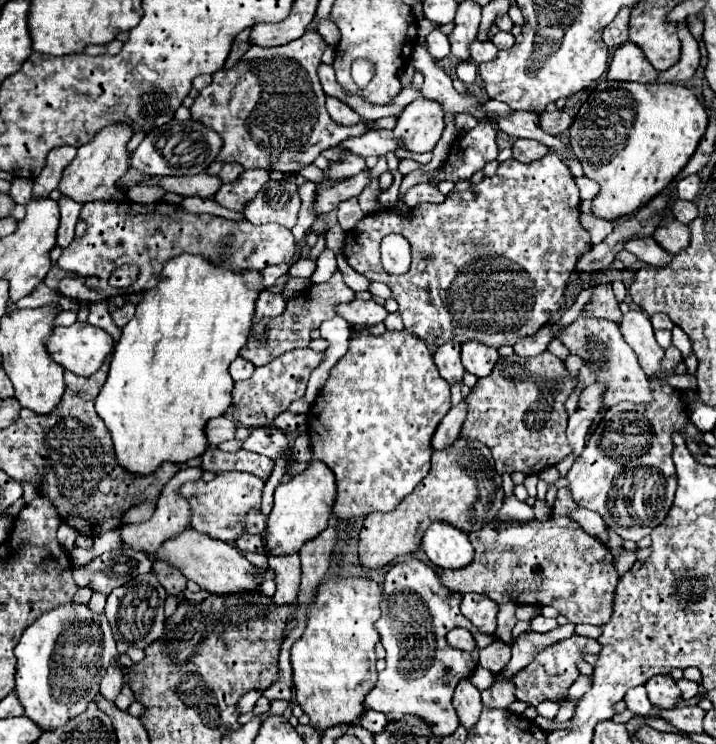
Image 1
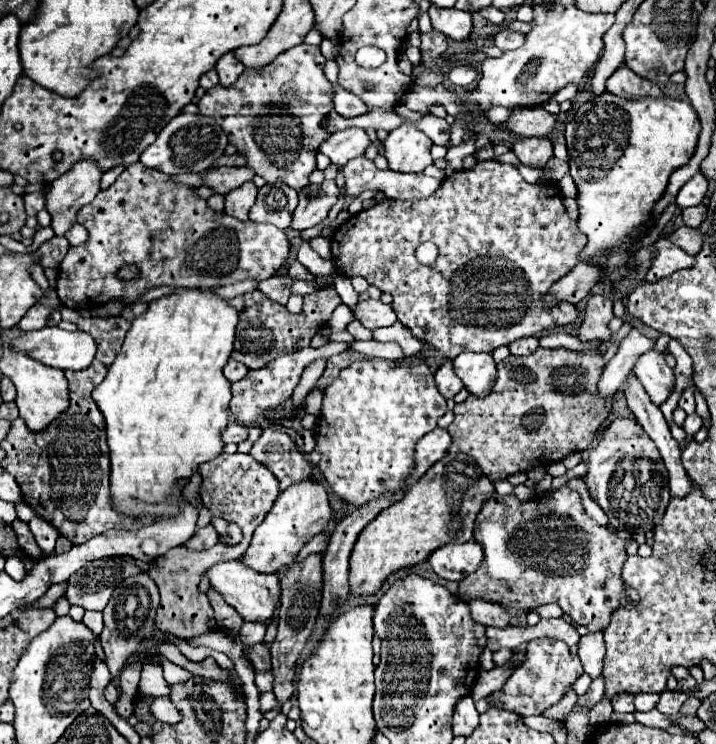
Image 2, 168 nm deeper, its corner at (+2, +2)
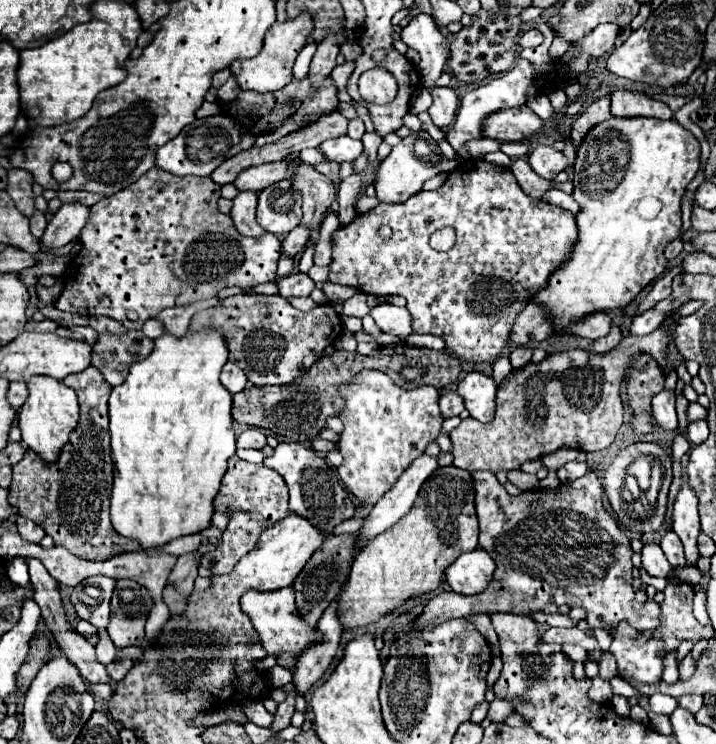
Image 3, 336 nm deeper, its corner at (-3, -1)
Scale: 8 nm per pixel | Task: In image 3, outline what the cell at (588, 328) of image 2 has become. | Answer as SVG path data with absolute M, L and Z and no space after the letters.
M613 326L609 336L599 338L599 340L595 340L595 342L593 342L593 350L603 354L603 352L607 352L607 350L613 350L613 348L615 348L619 342L621 342L621 330L619 330L617 326Z

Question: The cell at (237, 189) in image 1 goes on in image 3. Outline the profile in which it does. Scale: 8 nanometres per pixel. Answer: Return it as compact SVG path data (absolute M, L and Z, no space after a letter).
M239 192L239 196L233 200L231 218L233 218L235 228L243 236L261 236L267 232L255 222L255 206L257 206L255 192Z

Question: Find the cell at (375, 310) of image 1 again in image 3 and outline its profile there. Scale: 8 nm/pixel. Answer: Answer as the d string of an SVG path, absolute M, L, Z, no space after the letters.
M379 304L371 310L371 316L385 334L399 338L407 338L413 334L411 314L407 308L399 308L393 304Z

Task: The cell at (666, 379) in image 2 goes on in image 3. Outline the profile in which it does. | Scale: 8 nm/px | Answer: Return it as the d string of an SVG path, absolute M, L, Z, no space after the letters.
M663 390L653 398L653 418L655 422L669 432L677 430L677 414L675 414L675 392Z

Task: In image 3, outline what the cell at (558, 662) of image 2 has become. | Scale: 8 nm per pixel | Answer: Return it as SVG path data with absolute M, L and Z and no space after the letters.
M495 698L489 706L489 712L487 716L491 718L491 722L501 722L503 718L507 718L509 714L513 712L513 704L507 702L507 700L501 700L501 698Z

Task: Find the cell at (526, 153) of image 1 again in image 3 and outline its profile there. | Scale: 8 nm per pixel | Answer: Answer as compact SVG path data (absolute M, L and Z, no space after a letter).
M537 146L529 156L529 164L533 172L537 172L545 180L553 180L559 172L563 172L569 166L563 152L555 150L553 146Z

